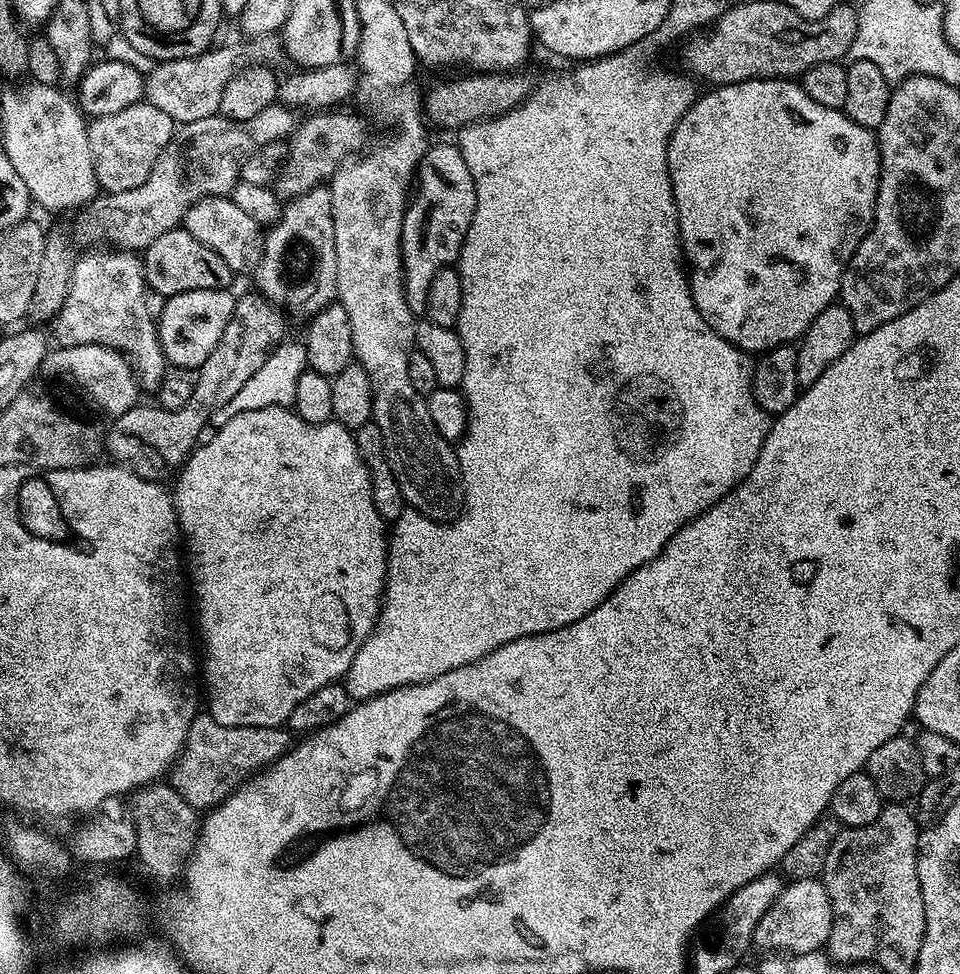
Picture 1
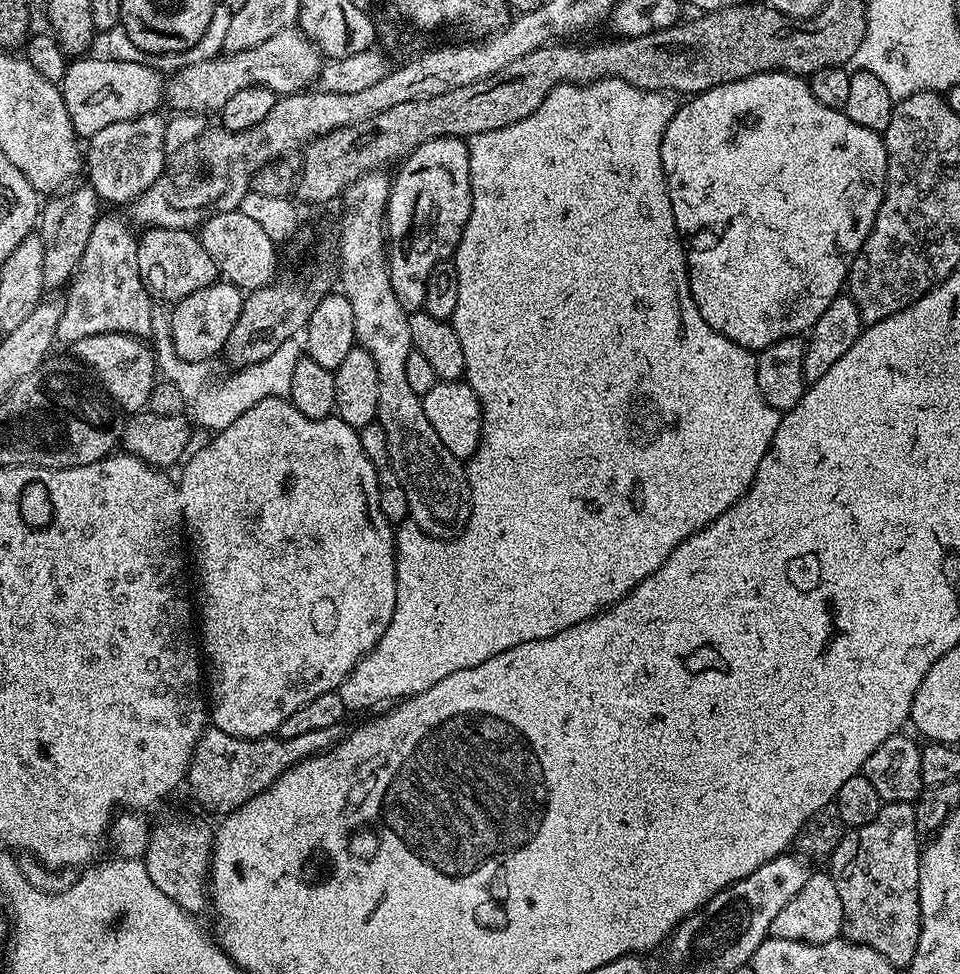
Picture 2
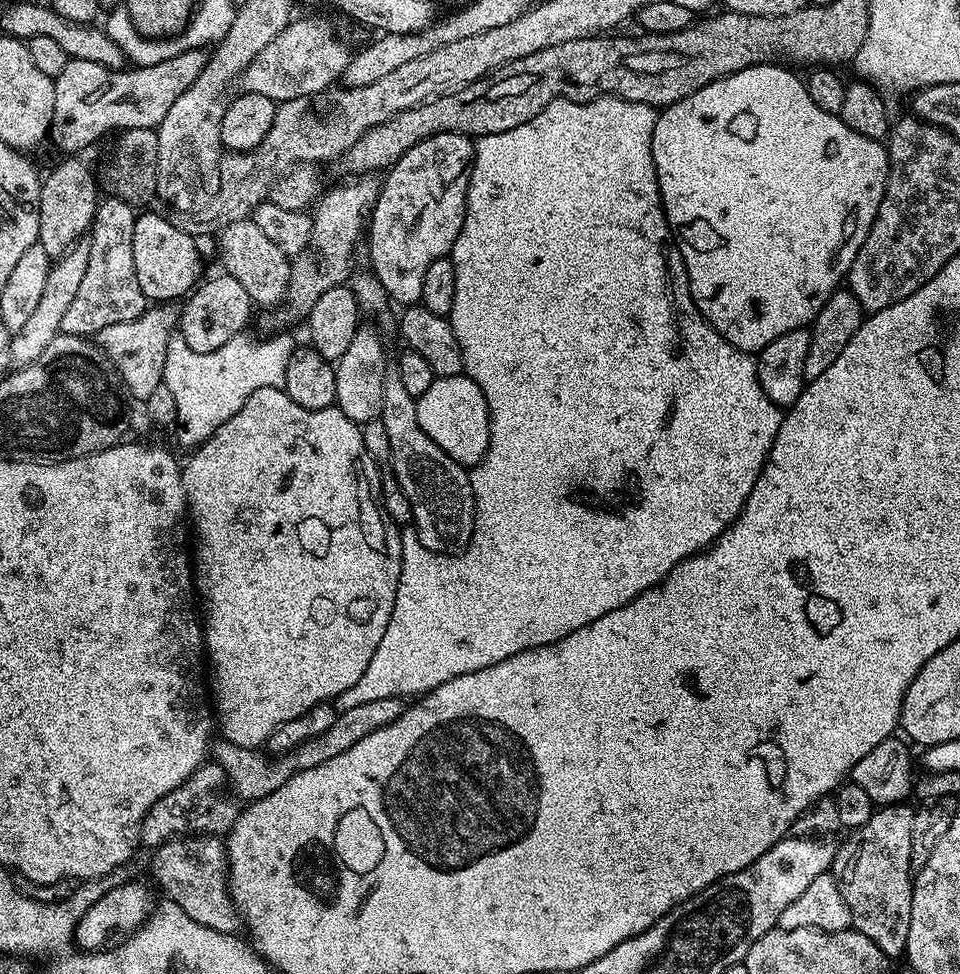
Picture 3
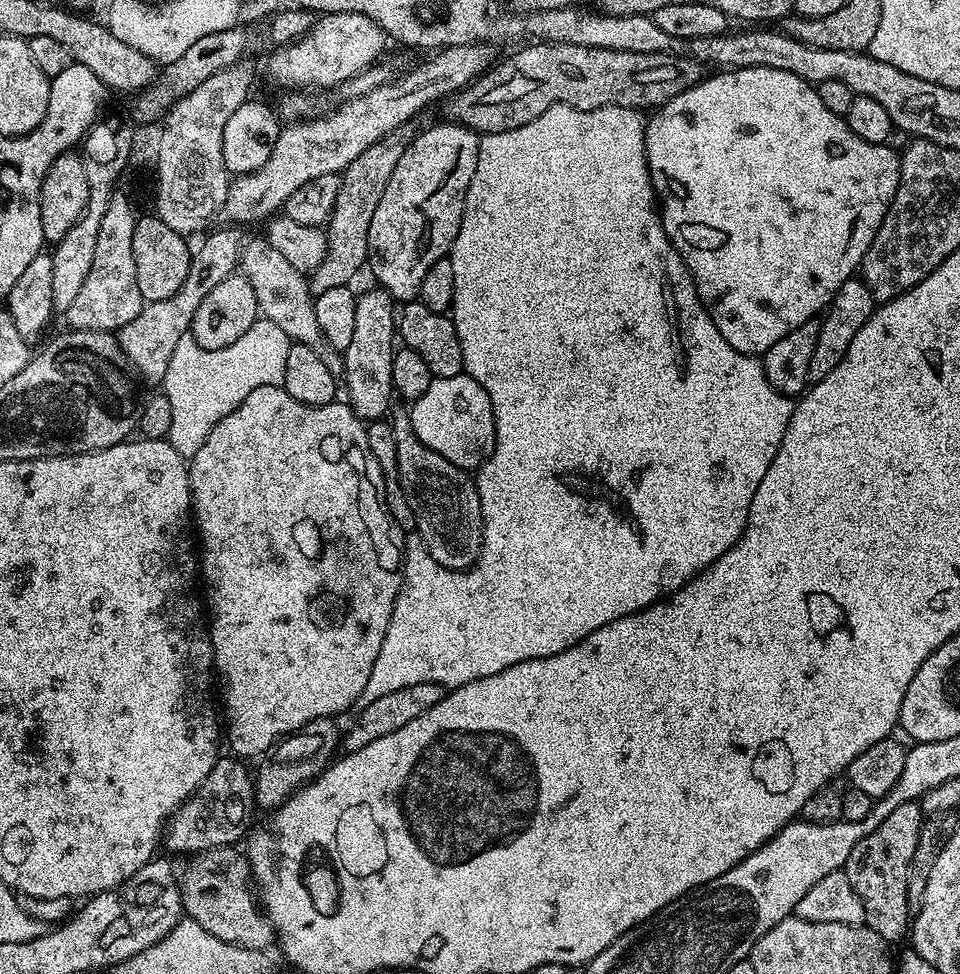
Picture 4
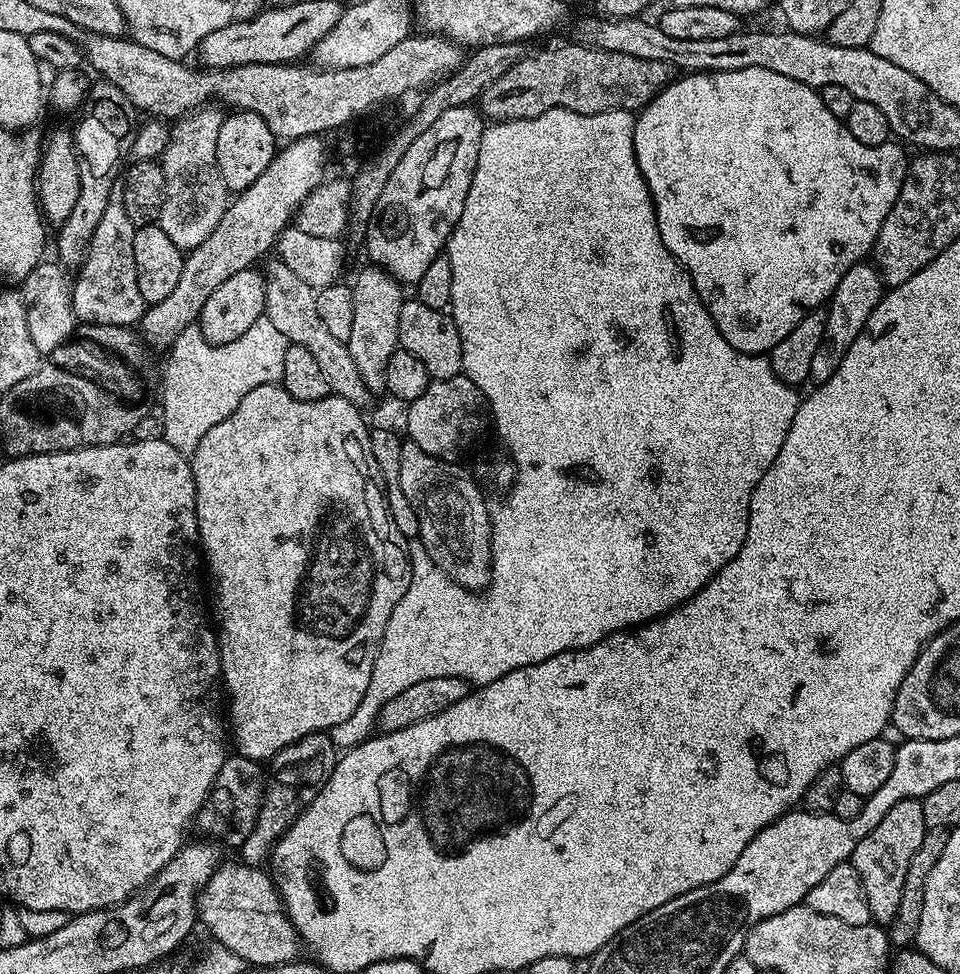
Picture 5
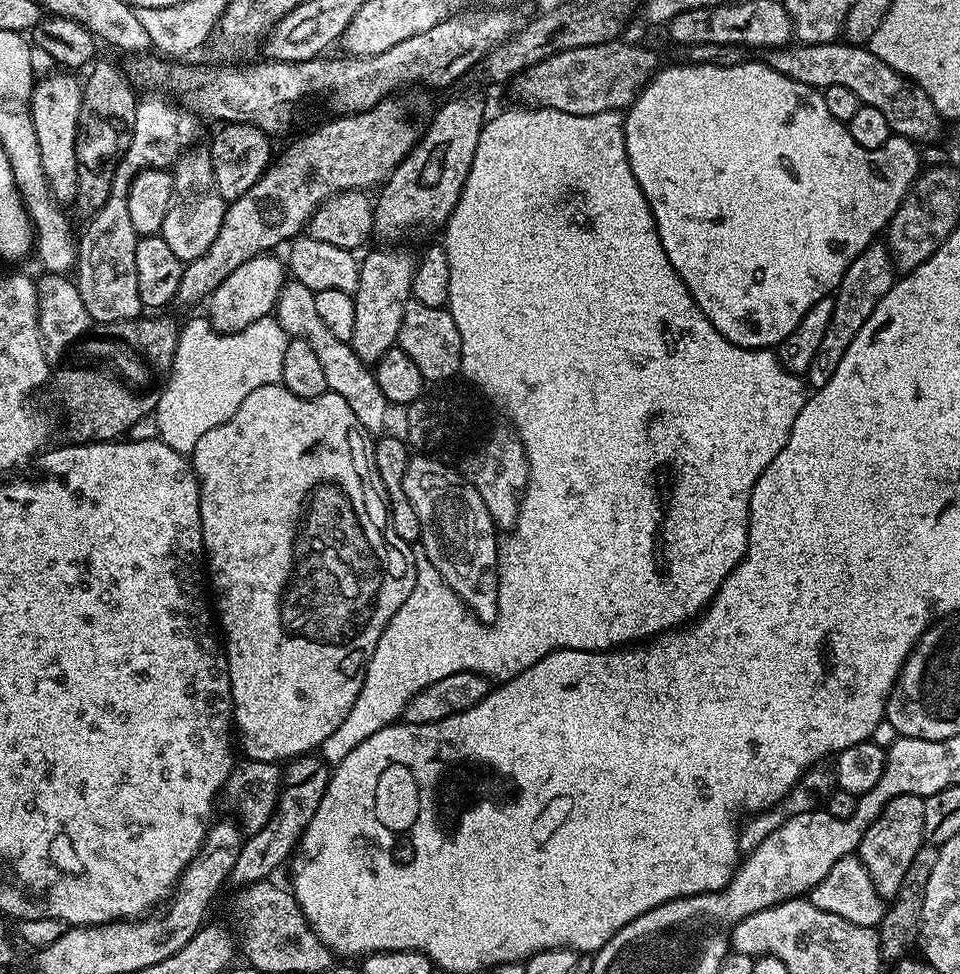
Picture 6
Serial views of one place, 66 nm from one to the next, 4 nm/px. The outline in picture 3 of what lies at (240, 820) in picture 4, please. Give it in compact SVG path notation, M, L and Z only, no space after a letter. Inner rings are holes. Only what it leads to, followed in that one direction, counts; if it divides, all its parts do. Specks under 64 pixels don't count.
M205 762L196 773L180 788L158 798L145 816L142 832L148 835L149 849L155 850L165 840L174 840L182 836L219 836L231 832L234 822L240 817L242 808L237 797L230 791L222 766L215 762Z

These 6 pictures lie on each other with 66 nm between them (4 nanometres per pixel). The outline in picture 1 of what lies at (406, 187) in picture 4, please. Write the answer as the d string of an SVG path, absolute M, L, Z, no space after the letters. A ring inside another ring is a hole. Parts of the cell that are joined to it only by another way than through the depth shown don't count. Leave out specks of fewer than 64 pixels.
M455 143L429 147L427 154L420 159L418 179L410 200L420 209L416 216L409 215L402 222L400 246L405 250L410 249L404 273L404 293L408 296L408 305L413 314L420 314L424 311L426 290L430 290L430 278L434 278L439 268L457 263L462 230L470 226L476 209L474 178L466 166L466 158L462 158Z

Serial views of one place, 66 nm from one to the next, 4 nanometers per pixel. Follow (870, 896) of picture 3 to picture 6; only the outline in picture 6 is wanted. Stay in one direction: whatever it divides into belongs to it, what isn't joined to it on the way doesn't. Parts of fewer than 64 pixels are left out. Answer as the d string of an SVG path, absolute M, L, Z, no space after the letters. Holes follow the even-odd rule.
M922 796L894 798L885 806L882 814L878 814L878 818L866 830L866 834L862 834L862 842L858 849L860 861L862 866L866 866L866 874L870 874L874 882L874 890L878 890L878 894L886 902L891 902L896 897L910 862L914 862L914 854L918 854L918 850L925 847L926 841L922 834L923 809Z

